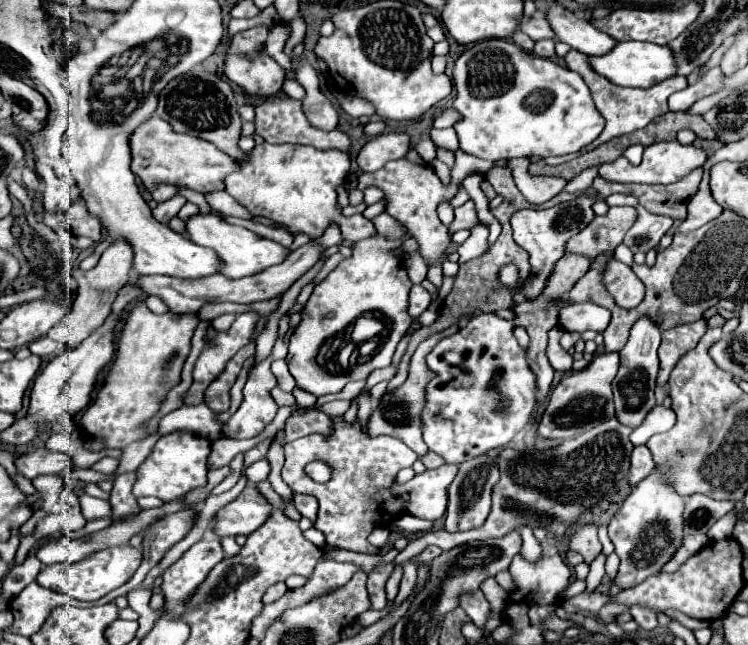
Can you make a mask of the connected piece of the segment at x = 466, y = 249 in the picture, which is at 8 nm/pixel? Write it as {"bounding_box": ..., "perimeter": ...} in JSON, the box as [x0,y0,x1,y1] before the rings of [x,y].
{"bounding_box":[457,223,489,265],"perimeter":[[[477,223],[473,229],[471,229],[471,237],[465,241],[465,243],[461,243],[459,245],[459,249],[457,249],[457,253],[459,253],[459,265],[463,265],[463,263],[467,263],[467,261],[471,261],[471,259],[477,259],[477,257],[481,257],[481,255],[485,255],[487,251],[489,251],[489,229],[487,229],[487,225],[483,225],[483,223]]]}

